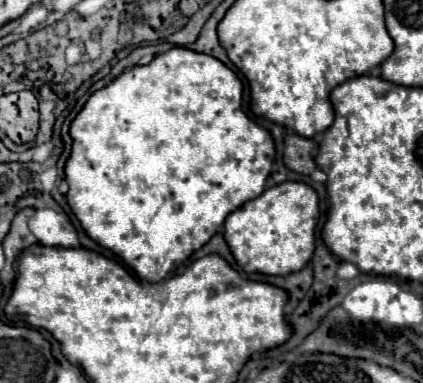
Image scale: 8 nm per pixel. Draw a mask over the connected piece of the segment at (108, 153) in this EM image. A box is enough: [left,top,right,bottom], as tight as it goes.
[65,46,275,283]

